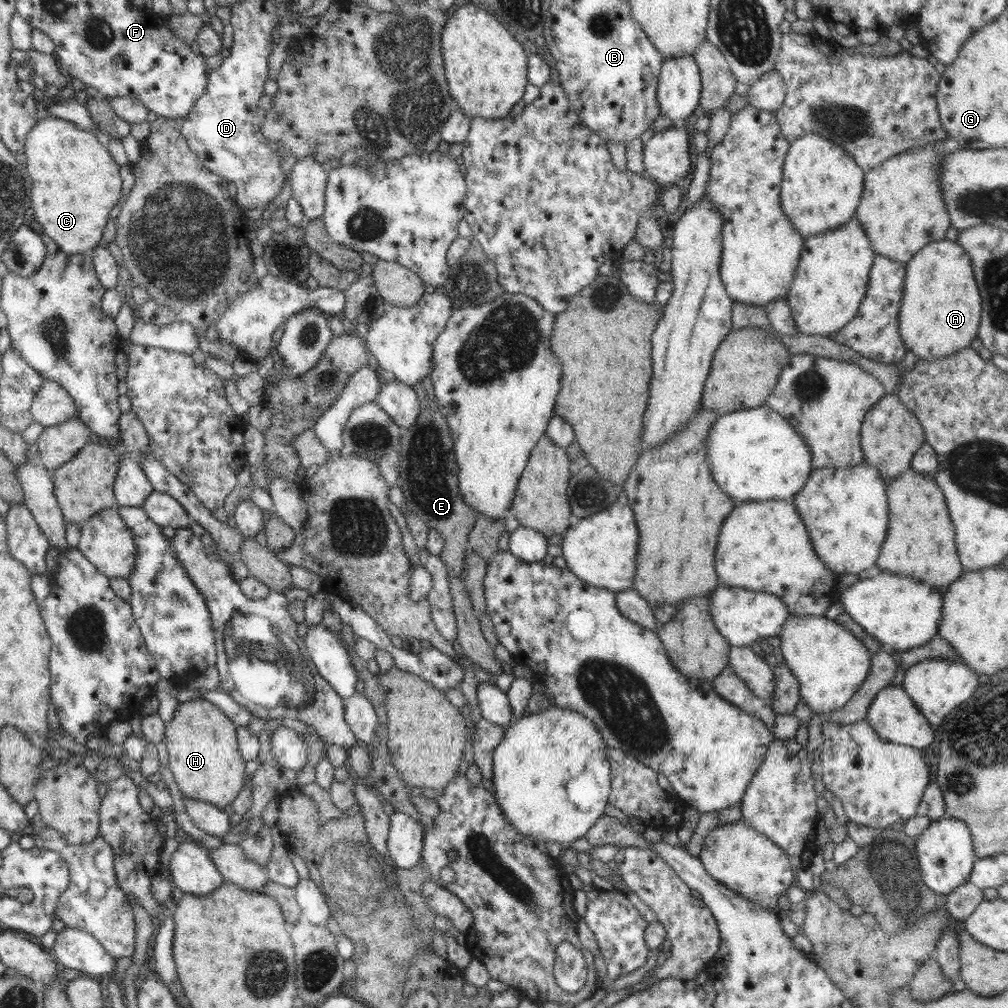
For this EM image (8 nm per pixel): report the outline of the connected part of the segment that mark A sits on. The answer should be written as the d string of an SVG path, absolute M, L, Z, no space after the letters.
M948 239L923 246L907 262L898 328L903 345L918 359L944 358L970 347L981 321L982 296L970 257Z

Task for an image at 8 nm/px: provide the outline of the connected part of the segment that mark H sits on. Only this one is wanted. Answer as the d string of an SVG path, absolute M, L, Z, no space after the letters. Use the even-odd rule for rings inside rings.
M205 699L178 703L173 718L166 723L163 742L168 752L168 768L186 798L224 808L242 792L246 760L239 751L237 728L216 705Z

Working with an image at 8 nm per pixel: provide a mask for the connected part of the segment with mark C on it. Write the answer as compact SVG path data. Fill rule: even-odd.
M48 116L38 119L26 135L23 151L28 158L28 174L32 180L32 208L36 222L44 228L44 234L56 242L58 250L68 254L91 253L103 240L104 228L110 210L122 196L120 168L108 149L98 141L96 135L82 130L73 122Z

